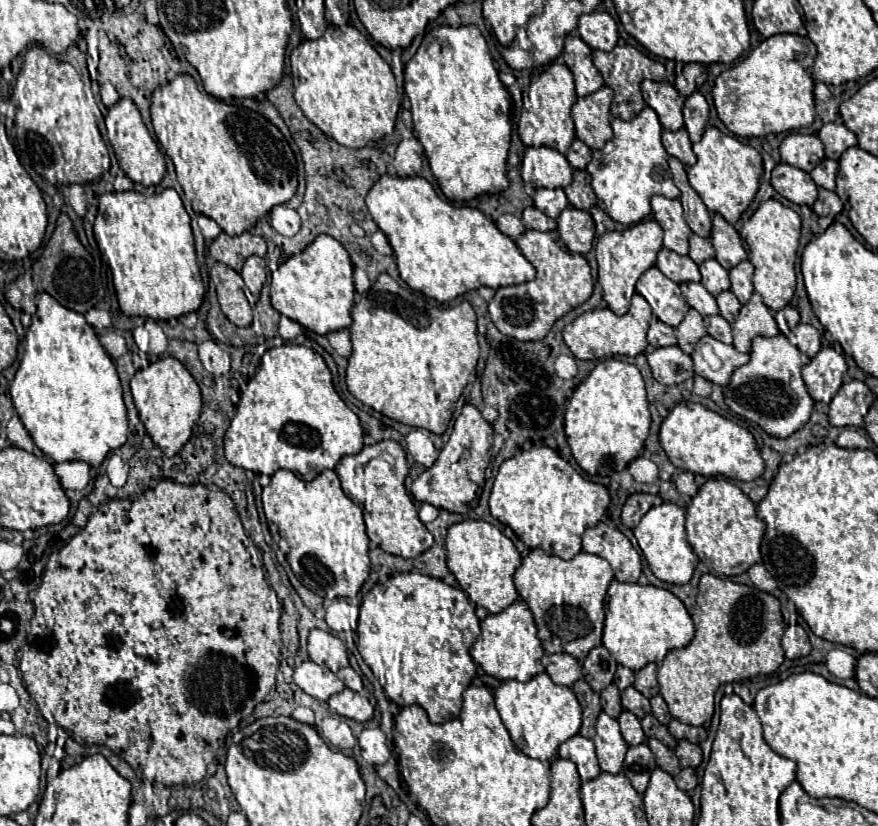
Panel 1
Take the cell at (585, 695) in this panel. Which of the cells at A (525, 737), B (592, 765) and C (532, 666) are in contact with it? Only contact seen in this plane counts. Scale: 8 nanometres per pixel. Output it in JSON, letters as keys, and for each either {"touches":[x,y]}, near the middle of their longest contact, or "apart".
{"A":{"touches":[580,707]},"B":{"touches":[584,736]},"C":"apart"}

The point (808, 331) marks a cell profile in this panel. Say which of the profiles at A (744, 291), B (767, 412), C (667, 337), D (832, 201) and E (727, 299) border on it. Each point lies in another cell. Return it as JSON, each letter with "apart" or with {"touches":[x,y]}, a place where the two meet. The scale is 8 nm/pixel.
{"A":"apart","B":{"touches":[797,347]},"C":"apart","D":"apart","E":"apart"}

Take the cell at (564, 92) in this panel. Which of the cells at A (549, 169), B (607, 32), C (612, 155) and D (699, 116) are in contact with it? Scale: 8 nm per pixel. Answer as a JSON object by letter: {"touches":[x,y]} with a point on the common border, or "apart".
{"A":{"touches":[546,147]},"B":"apart","C":"apart","D":"apart"}

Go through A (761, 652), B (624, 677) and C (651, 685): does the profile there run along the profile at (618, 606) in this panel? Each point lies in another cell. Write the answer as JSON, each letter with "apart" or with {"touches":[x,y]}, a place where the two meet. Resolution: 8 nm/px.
{"A":{"touches":[683,645]},"B":{"touches":[627,667]},"C":{"touches":[646,664]}}

